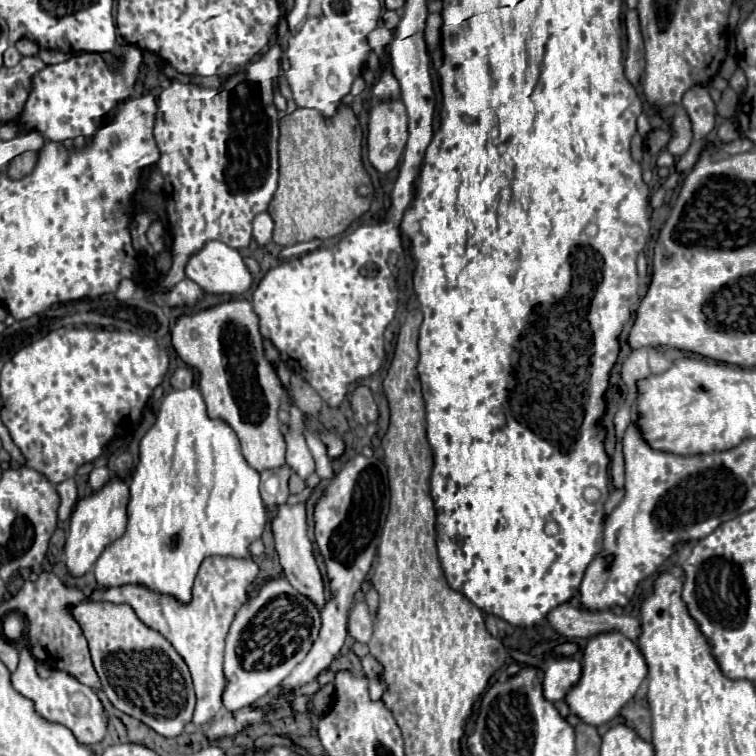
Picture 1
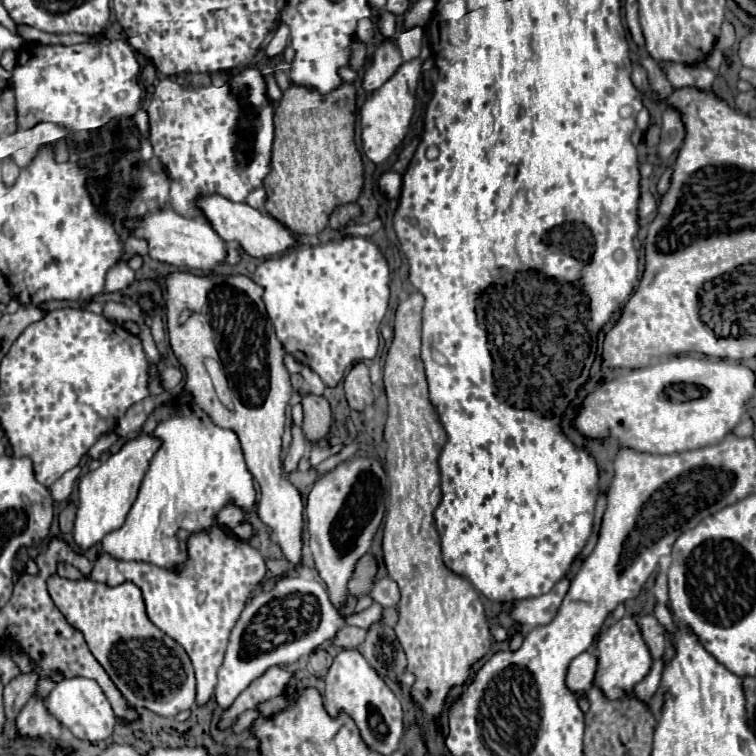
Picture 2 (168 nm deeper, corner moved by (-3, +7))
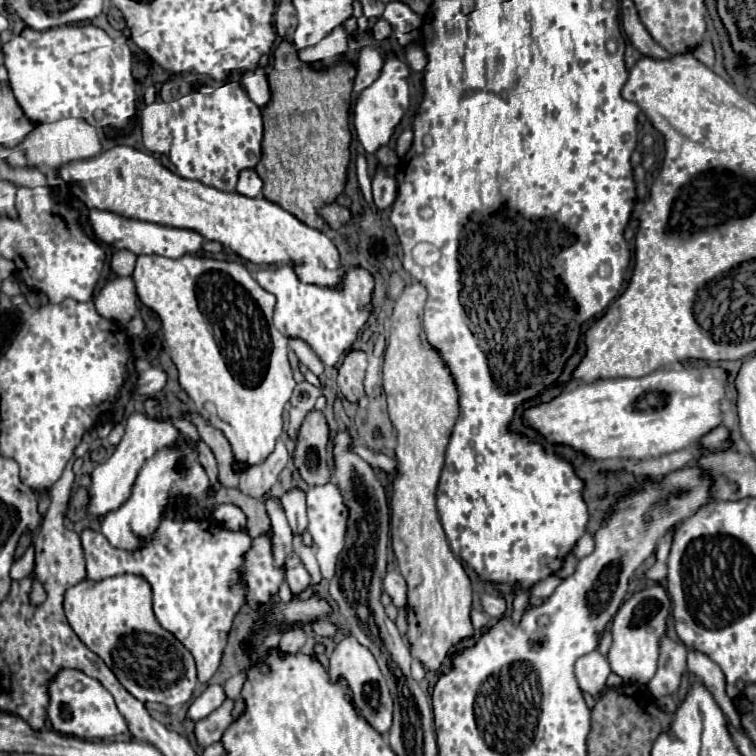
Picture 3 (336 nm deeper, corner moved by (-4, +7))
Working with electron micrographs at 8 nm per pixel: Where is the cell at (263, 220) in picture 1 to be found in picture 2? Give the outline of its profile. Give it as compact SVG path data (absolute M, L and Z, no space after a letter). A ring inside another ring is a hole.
M256 187L254 191L250 191L250 195L246 197L246 203L250 207L256 207L256 209L262 209L264 207L264 201L266 201L266 191L264 187Z

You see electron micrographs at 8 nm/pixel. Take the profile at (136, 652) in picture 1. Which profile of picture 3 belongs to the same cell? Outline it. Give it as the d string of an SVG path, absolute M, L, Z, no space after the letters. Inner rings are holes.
M119 575L103 581L85 579L65 591L65 615L77 637L97 653L119 683L141 703L181 707L191 701L197 685L191 653L165 631L151 609L151 587L139 575Z

